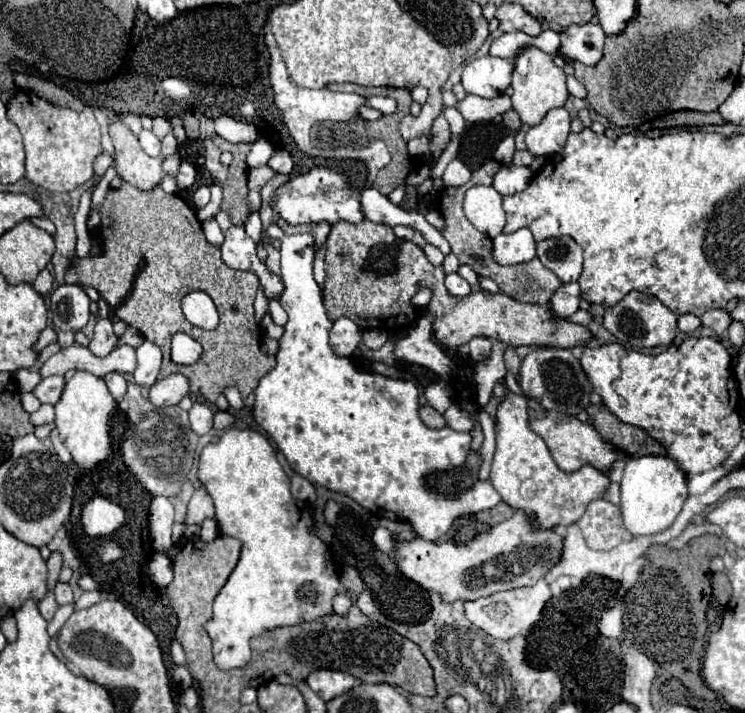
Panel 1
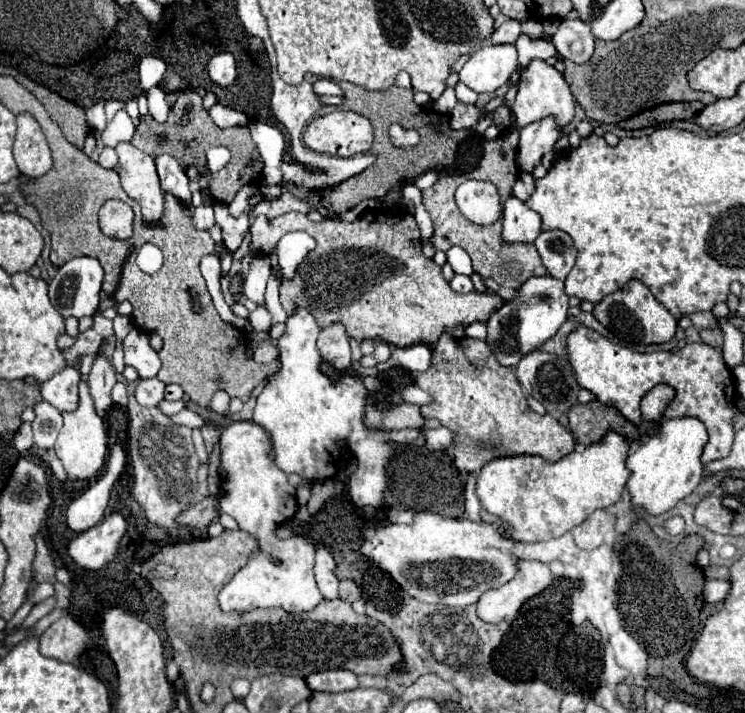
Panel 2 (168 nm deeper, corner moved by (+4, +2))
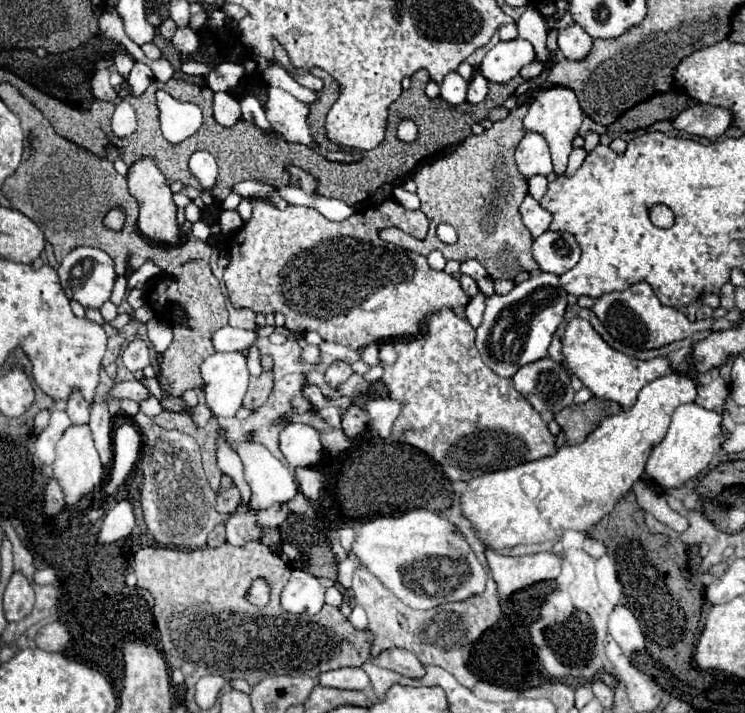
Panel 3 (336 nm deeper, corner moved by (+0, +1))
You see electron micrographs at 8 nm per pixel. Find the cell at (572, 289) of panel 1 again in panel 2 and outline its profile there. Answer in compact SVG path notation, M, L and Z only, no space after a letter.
M551 275L531 277L517 291L511 301L505 301L499 309L487 319L487 345L493 351L495 359L503 367L517 367L521 357L539 349L547 339L551 339L557 329L567 319L567 293L563 281L553 279Z

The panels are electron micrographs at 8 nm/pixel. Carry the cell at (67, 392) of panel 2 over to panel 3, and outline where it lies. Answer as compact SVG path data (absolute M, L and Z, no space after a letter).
M73 388L71 396L67 400L67 414L73 424L87 424L89 422L89 404L81 396L81 392L77 392L77 388Z

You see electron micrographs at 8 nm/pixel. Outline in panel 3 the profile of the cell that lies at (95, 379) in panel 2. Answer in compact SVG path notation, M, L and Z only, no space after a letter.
M105 400L91 404L89 426L91 426L91 432L93 432L93 440L95 440L95 446L99 450L101 462L107 466L113 458L113 448L111 448L113 428L111 428L111 414L109 414L109 408L107 408Z

